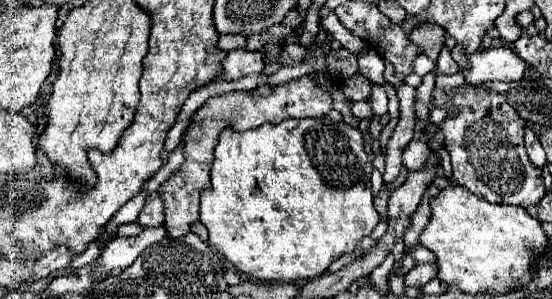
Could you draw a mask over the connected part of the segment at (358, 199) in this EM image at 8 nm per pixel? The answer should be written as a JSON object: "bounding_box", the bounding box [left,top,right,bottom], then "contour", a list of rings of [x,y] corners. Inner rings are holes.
{"bounding_box":[201,118,379,280],"contour":[[[287,118],[279,124],[263,124],[253,130],[245,132],[233,132],[231,128],[225,128],[225,132],[219,136],[217,148],[215,148],[215,160],[211,166],[211,188],[201,192],[201,224],[209,232],[209,244],[215,246],[241,274],[245,274],[249,280],[309,280],[315,276],[321,276],[327,272],[331,262],[341,258],[343,254],[351,254],[363,236],[369,236],[373,228],[379,222],[379,212],[373,206],[373,192],[371,192],[371,170],[373,164],[363,152],[363,138],[359,128],[351,128],[345,122],[331,122],[329,118],[313,120],[313,118]]]}

